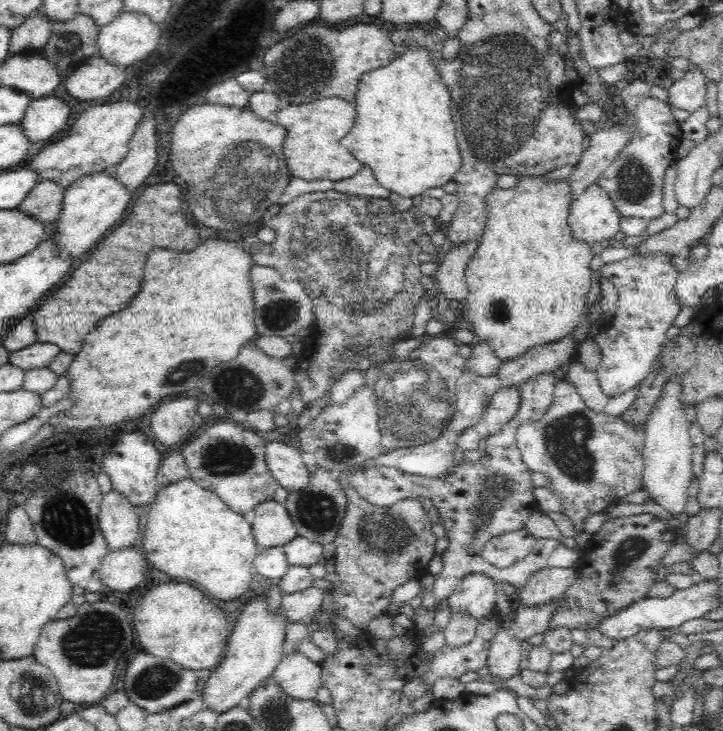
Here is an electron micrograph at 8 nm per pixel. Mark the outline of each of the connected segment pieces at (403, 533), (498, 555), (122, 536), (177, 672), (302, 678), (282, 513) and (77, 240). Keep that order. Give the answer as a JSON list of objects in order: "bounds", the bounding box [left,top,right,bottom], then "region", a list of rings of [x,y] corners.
[{"bounds":[333,471,436,630],"region":[[[346,471],[338,476],[338,481],[348,499],[348,508],[334,540],[337,546],[337,553],[334,557],[336,574],[342,581],[342,586],[334,593],[333,613],[344,616],[355,628],[366,630],[370,620],[376,618],[378,614],[386,613],[386,609],[391,604],[394,590],[398,586],[410,578],[420,578],[427,573],[430,559],[435,556],[436,539],[430,531],[427,513],[422,509],[420,501],[404,499],[392,506],[374,506],[358,496],[354,487],[351,486],[349,476],[350,472]]]},{"bounds":[483,530,536,569],"region":[[[526,530],[501,534],[485,544],[483,558],[498,569],[508,568],[526,558],[536,540]]]},{"bounds":[99,489,138,551],"region":[[[116,489],[103,494],[99,525],[110,551],[117,551],[138,538],[138,514],[128,497]]]},{"bounds":[124,654,198,713],"region":[[[138,654],[126,670],[124,690],[131,703],[149,713],[157,713],[174,709],[195,698],[197,682],[198,673],[194,669],[185,669],[179,664],[174,664],[172,660],[162,660],[153,654]]]},{"bounds":[272,650,323,700],"region":[[[296,650],[284,655],[276,665],[272,677],[291,698],[313,700],[323,685],[322,665]]]},{"bounds":[250,499,297,552],"region":[[[276,499],[259,502],[250,515],[258,552],[268,547],[282,547],[297,535],[286,505]]]},{"bounds":[56,170,134,255],"region":[[[101,170],[88,173],[73,180],[64,194],[64,206],[57,222],[56,243],[58,253],[62,255],[82,254],[90,246],[94,246],[113,228],[124,220],[122,214],[128,210],[134,197],[134,191],[126,189],[112,170]]]}]

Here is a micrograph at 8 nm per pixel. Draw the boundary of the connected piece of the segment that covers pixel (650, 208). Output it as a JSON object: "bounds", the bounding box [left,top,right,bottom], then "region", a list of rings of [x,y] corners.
{"bounds":[597,97,682,222],"region":[[[646,97],[634,112],[637,126],[631,144],[606,167],[597,183],[606,189],[621,216],[638,217],[650,222],[664,214],[662,208],[662,187],[664,171],[674,161],[674,152],[682,139],[680,124],[673,119],[668,106],[656,97]]]}

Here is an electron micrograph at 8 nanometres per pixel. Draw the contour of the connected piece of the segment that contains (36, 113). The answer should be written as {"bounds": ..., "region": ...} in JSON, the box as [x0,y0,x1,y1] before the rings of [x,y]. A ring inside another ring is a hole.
{"bounds":[20,95,72,143],"region":[[[50,95],[46,98],[32,99],[20,125],[31,143],[44,142],[67,127],[71,114],[72,110],[66,102]]]}

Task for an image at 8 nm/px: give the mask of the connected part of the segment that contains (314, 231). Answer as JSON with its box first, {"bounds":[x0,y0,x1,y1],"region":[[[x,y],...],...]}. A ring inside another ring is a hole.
{"bounds":[243,189,443,405],"region":[[[334,189],[325,190],[324,192],[303,192],[288,204],[283,204],[280,212],[272,219],[268,221],[262,220],[260,226],[266,227],[262,228],[257,233],[256,231],[250,232],[243,240],[243,247],[252,255],[254,264],[258,266],[268,266],[276,270],[281,275],[281,278],[286,281],[296,279],[301,283],[307,298],[309,298],[311,304],[313,304],[312,316],[315,317],[314,329],[302,342],[303,347],[301,348],[299,356],[297,356],[299,364],[295,370],[294,376],[296,384],[301,388],[302,400],[307,405],[308,402],[312,402],[312,400],[322,398],[322,396],[326,394],[326,389],[330,388],[330,386],[339,379],[340,375],[347,370],[356,368],[358,364],[363,365],[366,361],[364,365],[364,371],[366,372],[368,369],[372,368],[374,364],[382,364],[382,360],[390,356],[393,346],[381,348],[382,344],[390,340],[393,336],[406,332],[406,330],[413,325],[414,310],[416,310],[416,305],[423,296],[423,292],[420,289],[421,284],[420,281],[418,281],[422,276],[419,269],[419,264],[421,262],[418,261],[418,254],[421,251],[418,246],[418,240],[420,240],[420,236],[424,236],[426,233],[430,235],[443,229],[443,226],[440,224],[439,220],[424,215],[416,204],[412,205],[406,212],[401,212],[394,207],[390,199],[344,194]]]}

